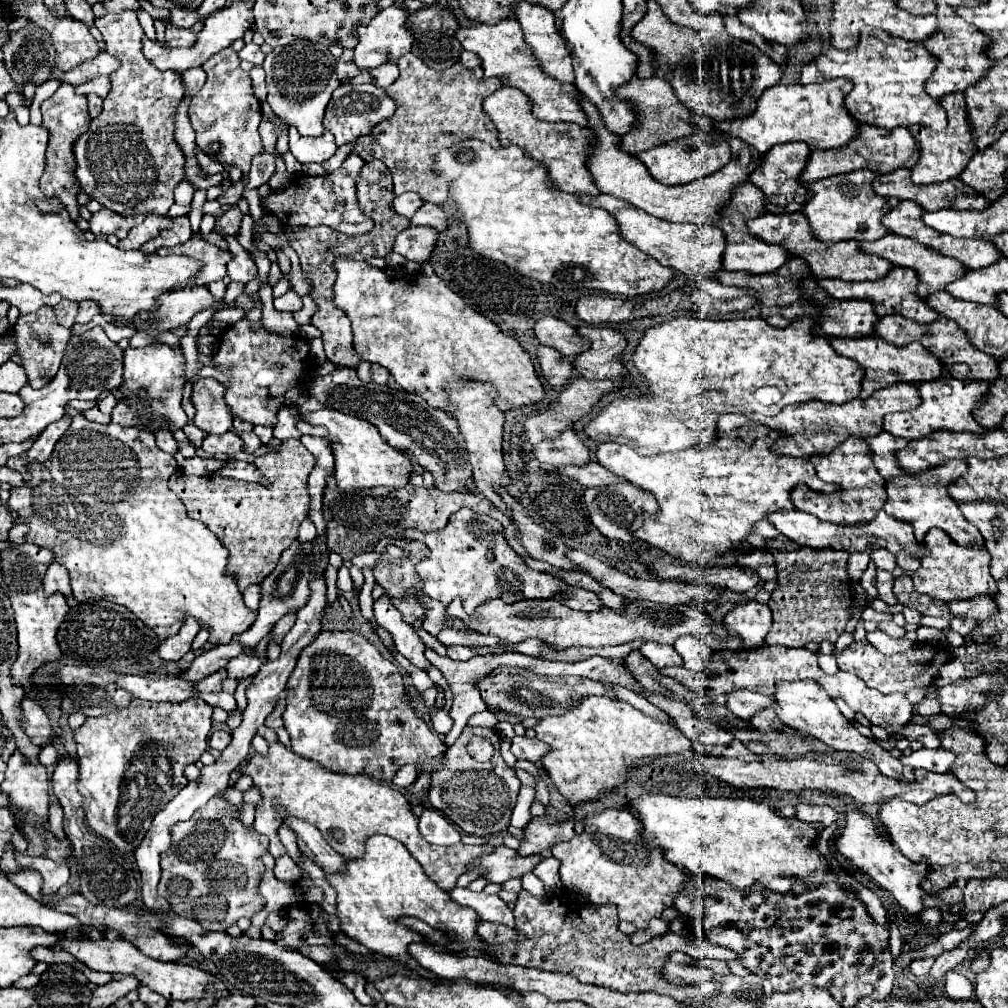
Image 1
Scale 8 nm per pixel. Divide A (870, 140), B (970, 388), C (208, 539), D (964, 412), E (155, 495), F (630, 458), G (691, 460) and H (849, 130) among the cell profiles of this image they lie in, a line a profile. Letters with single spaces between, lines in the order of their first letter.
A
B D
C E
F G
H

